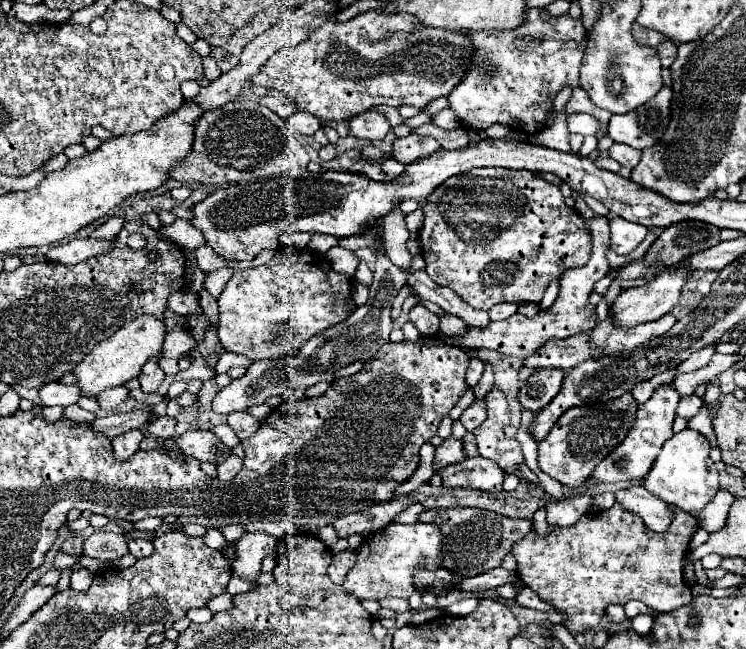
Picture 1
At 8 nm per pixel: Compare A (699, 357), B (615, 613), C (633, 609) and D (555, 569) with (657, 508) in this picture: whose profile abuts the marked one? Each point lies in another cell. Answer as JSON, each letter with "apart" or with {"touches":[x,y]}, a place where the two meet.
{"A":"apart","B":"apart","C":"apart","D":{"touches":[644,521]}}

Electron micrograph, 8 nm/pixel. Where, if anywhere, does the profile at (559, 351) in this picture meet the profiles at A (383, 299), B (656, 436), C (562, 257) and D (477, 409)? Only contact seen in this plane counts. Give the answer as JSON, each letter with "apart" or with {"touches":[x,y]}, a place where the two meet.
{"A":"apart","B":"apart","C":"apart","D":"apart"}

